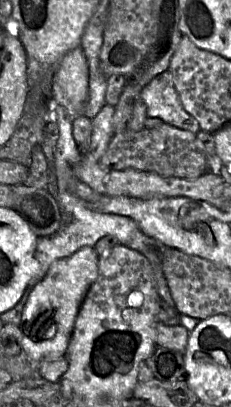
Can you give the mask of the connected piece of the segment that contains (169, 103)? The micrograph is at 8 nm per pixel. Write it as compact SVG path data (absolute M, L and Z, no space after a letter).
M169 70L155 76L141 93L147 107L147 117L160 118L194 134L201 130L199 122L183 107Z

